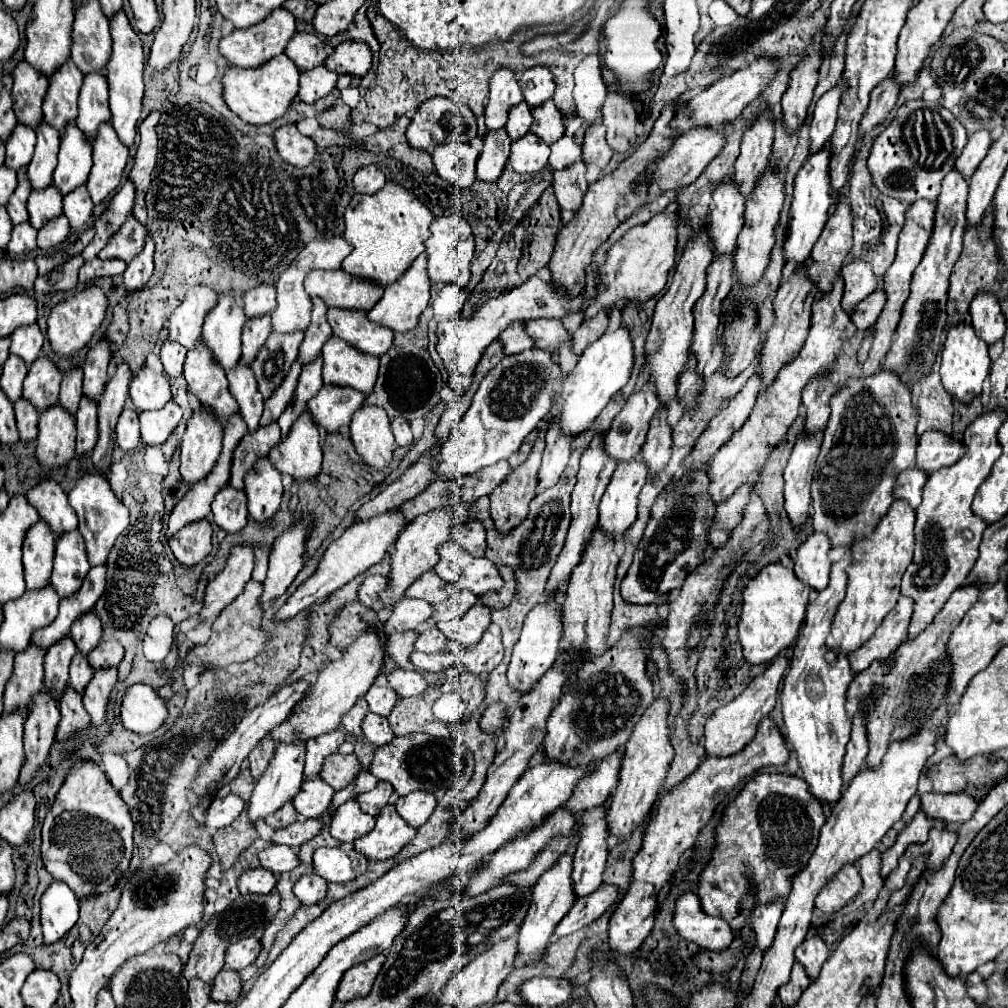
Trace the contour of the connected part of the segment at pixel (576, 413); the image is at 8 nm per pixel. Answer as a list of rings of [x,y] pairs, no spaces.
[[[619,326],[613,332],[605,332],[597,342],[585,348],[575,370],[571,372],[571,376],[567,376],[559,396],[559,412],[563,412],[563,432],[577,436],[589,430],[589,424],[601,414],[609,398],[627,384],[633,364],[635,352],[629,326]]]

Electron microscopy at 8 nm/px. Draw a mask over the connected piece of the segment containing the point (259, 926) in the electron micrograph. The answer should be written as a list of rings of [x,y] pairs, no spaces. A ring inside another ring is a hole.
[[[275,890],[269,896],[239,896],[215,920],[205,924],[205,928],[201,930],[199,938],[193,944],[193,950],[189,954],[189,962],[183,966],[183,976],[187,980],[197,978],[211,988],[217,972],[223,968],[223,956],[225,956],[227,946],[241,940],[241,938],[253,936],[257,930],[263,930],[273,920],[277,908],[279,908],[279,896]]]

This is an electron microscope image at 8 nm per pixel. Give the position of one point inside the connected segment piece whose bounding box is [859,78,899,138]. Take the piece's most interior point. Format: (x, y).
(884, 95)

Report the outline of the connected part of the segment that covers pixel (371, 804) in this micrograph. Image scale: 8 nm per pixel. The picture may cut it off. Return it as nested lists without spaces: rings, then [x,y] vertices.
[[[379,782],[371,792],[361,794],[357,798],[357,802],[361,804],[361,808],[363,808],[365,814],[369,814],[369,816],[375,818],[389,804],[391,796],[393,796],[393,786],[389,782]]]

